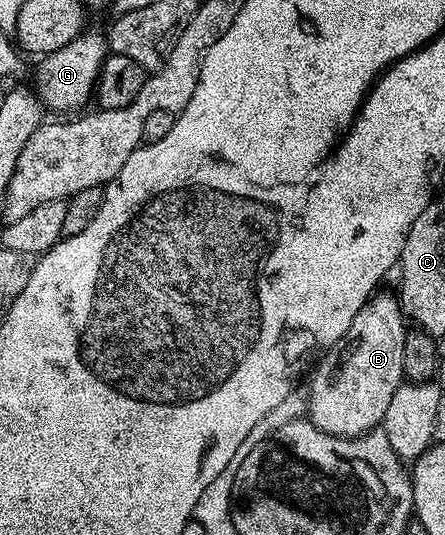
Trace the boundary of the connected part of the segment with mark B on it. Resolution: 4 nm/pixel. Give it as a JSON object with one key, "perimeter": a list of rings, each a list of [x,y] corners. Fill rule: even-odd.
{"perimeter":[[[377,291],[369,297],[358,315],[346,327],[346,335],[337,345],[323,354],[316,374],[310,379],[309,409],[307,416],[322,431],[332,437],[346,437],[355,439],[363,433],[373,432],[383,422],[386,407],[390,407],[390,399],[394,399],[394,391],[405,380],[404,376],[404,348],[408,338],[409,326],[404,326],[406,315],[400,309],[400,299],[395,292],[383,293]]]}

